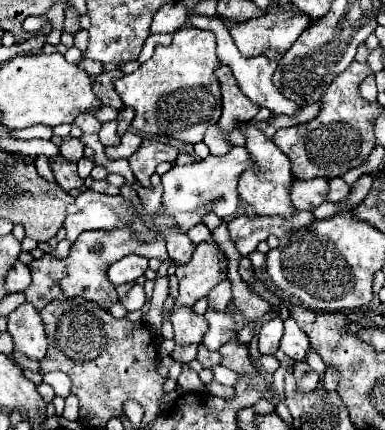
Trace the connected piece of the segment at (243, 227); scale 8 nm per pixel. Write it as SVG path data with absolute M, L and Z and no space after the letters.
M295 211L295 215L291 215L291 219L279 219L279 215L271 217L271 219L267 219L267 217L253 217L253 219L251 217L235 217L229 223L229 235L235 241L239 253L249 255L271 233L281 237L293 229L311 225L313 221L315 221L315 217L311 215L311 211Z

